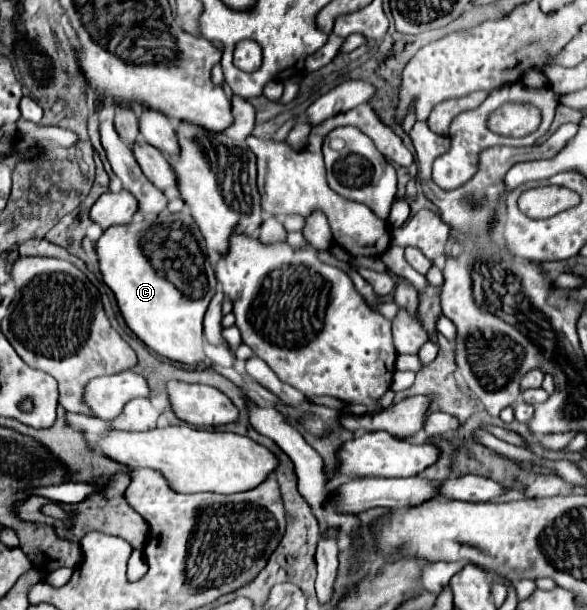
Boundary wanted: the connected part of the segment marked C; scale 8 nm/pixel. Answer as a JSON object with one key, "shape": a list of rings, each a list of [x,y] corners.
{"shape":[[[188,212],[146,216],[142,222],[110,226],[96,242],[102,280],[114,292],[128,328],[154,352],[182,364],[202,362],[202,320],[216,292],[206,242]]]}

